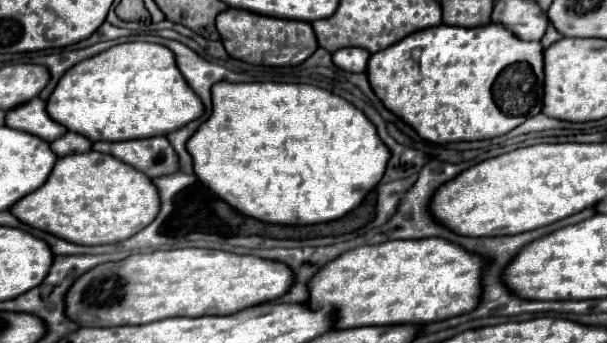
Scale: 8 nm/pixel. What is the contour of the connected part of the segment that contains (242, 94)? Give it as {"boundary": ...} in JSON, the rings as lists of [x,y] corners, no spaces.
{"boundary":[[[227,83],[211,89],[211,117],[187,143],[195,161],[195,175],[217,197],[223,197],[243,215],[265,223],[313,225],[341,219],[379,185],[391,151],[377,135],[375,125],[349,101],[313,87],[295,83]]]}

